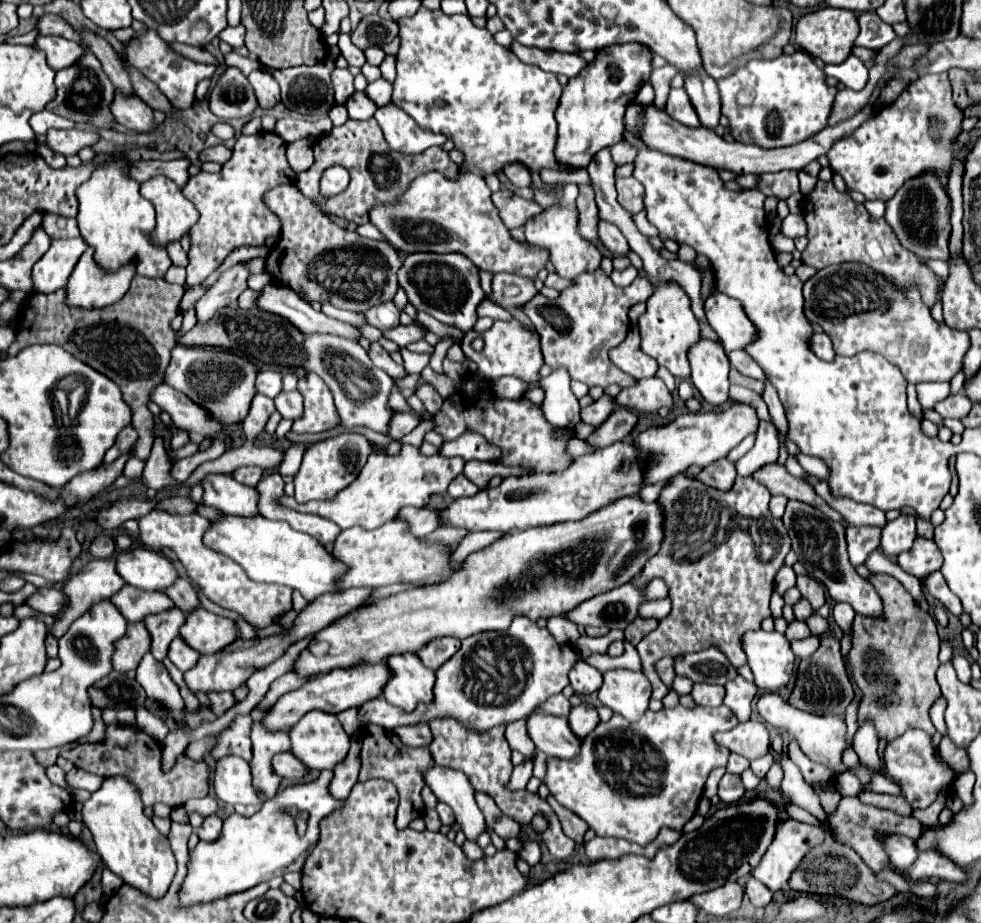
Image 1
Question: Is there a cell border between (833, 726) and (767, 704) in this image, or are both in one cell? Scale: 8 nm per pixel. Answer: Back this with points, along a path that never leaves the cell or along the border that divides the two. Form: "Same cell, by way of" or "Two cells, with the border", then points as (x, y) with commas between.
Same cell, by way of (799, 721)

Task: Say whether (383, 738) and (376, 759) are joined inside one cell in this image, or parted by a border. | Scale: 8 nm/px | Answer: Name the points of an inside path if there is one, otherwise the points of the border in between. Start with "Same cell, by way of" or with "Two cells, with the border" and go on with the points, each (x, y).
Same cell, by way of (382, 749)

